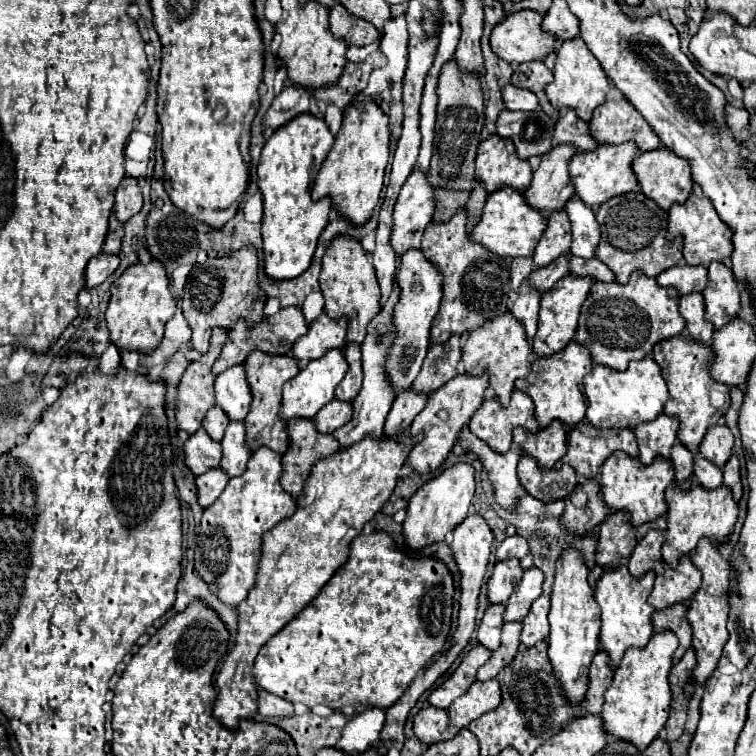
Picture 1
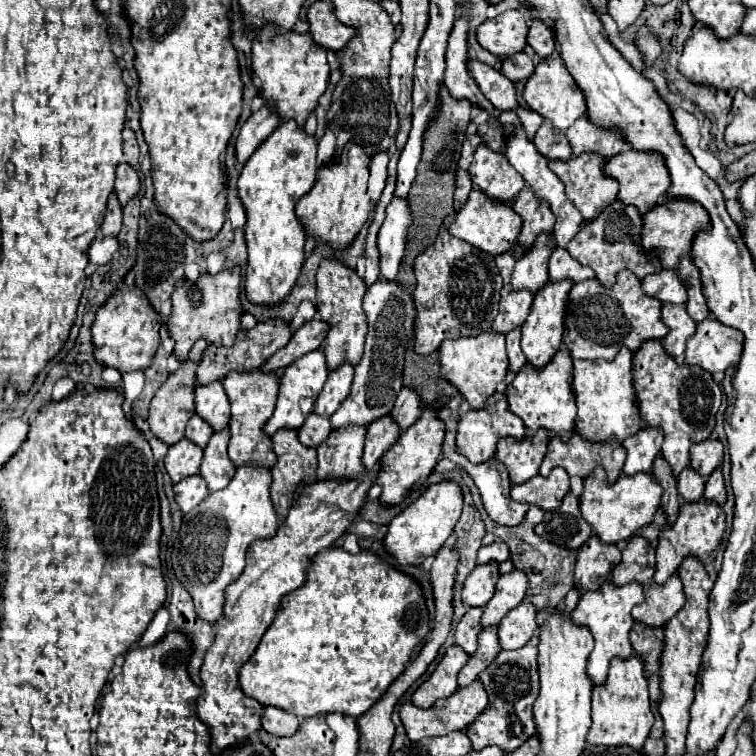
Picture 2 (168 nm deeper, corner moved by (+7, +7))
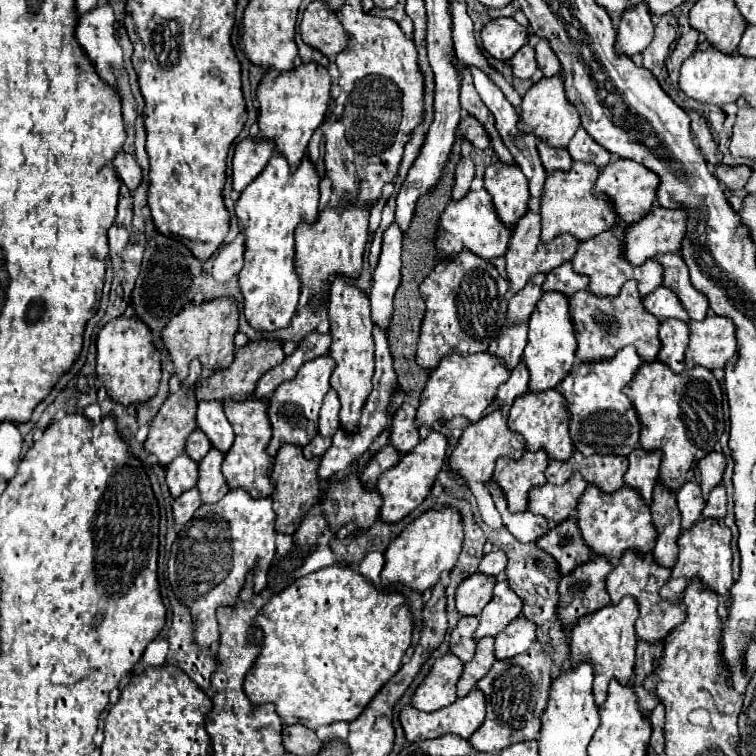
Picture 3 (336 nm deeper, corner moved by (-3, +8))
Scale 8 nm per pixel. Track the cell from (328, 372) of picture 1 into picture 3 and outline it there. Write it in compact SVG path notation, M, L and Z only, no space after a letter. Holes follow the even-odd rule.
M319 356L315 360L309 360L305 362L295 380L289 380L289 382L283 382L269 398L269 408L267 408L267 414L269 414L269 422L271 422L271 428L273 428L273 438L267 446L267 452L269 456L275 456L277 450L283 446L283 444L293 444L293 446L307 446L315 436L317 436L317 422L319 422L319 410L321 410L321 404L323 404L323 398L325 394L329 392L329 378L331 378L331 372L335 370L335 360L331 356Z

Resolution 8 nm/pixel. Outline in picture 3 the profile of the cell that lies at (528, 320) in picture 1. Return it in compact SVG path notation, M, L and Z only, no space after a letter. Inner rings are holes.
M519 362L519 366L511 372L509 380L499 386L499 390L495 394L495 400L501 402L501 404L511 406L515 402L515 398L519 398L527 392L527 386L529 386L529 372L523 366L523 362Z

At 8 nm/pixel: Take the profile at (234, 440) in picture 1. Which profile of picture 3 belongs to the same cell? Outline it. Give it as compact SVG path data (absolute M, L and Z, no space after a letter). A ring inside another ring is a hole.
M211 448L209 454L199 462L199 480L197 480L197 490L201 494L203 504L213 504L219 502L227 492L229 486L223 480L221 474L221 464L223 464L223 452Z

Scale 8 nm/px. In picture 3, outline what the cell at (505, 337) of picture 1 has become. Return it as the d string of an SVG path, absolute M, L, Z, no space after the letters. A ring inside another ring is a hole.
M489 352L481 354L471 354L471 356L461 356L461 354L447 354L439 366L431 372L423 394L421 394L421 404L417 408L417 418L415 426L427 426L433 428L439 422L449 422L455 416L465 416L469 422L481 420L483 410L493 402L497 388L507 382L509 370Z

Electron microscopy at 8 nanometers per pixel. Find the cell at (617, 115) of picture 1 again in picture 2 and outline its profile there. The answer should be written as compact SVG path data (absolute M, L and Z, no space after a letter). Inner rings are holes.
M587 115L579 117L565 135L569 137L573 155L599 153L609 159L627 147L625 137L621 137L621 129L601 129L599 125L593 125Z

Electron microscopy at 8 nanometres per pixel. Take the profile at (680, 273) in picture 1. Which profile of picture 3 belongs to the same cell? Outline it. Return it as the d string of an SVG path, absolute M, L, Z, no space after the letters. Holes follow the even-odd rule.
M659 286L655 292L643 298L643 306L647 312L657 316L661 322L675 318L675 320L689 320L685 308L679 304L679 298L665 286Z

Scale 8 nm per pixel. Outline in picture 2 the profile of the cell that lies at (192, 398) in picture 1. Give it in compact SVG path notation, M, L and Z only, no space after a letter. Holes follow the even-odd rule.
M187 359L181 363L181 367L169 375L169 379L161 385L161 389L155 393L153 401L151 401L151 409L149 409L149 427L151 431L163 439L167 445L173 445L177 443L179 439L185 437L185 425L189 421L189 417L195 413L193 405L193 393L195 393L195 383L197 383L197 377L195 377L195 369L197 369L197 363L199 361L193 361L193 359Z

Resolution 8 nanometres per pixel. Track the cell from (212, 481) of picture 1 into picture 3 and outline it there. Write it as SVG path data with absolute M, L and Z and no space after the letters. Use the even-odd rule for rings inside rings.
M191 488L191 490L183 492L183 496L179 496L173 502L175 524L187 524L193 518L193 514L199 506L201 506L201 500L199 500L199 490L197 488Z

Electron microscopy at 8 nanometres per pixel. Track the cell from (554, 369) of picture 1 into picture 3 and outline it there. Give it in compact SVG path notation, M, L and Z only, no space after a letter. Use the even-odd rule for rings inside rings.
M547 390L541 394L527 392L519 400L515 400L507 424L511 432L523 436L525 450L529 452L545 450L549 460L569 460L569 456L573 454L573 444L569 438L569 412L563 396L557 390Z

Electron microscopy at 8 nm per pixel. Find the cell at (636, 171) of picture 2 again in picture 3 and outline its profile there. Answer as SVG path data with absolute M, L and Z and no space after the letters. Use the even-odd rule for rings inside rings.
M613 158L599 172L599 178L593 186L593 194L599 194L599 196L605 194L607 200L613 204L619 220L625 224L631 224L631 222L641 220L651 210L651 206L655 202L657 186L659 186L659 176L655 176L655 172L649 172L647 168L643 168L643 164L623 160L623 158Z

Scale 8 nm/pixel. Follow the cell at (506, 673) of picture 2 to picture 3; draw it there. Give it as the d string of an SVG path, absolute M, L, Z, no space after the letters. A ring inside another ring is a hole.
M535 648L535 650L523 652L519 656L513 656L511 660L497 660L493 664L493 668L487 672L487 676L479 680L477 688L485 694L485 700L487 700L487 718L481 724L481 728L477 728L473 732L473 736L469 738L469 744L477 752L499 754L507 744L533 740L535 734L541 728L541 714L543 714L543 708L547 706L547 698L549 698L549 688L551 688L551 652L543 652L541 648Z

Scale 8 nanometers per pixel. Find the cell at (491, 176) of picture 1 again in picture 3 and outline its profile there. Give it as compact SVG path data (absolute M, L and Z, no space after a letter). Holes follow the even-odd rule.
M495 162L487 168L483 180L485 180L485 190L493 198L493 206L499 220L507 228L513 228L519 222L519 218L529 210L527 178L523 176L521 168Z

